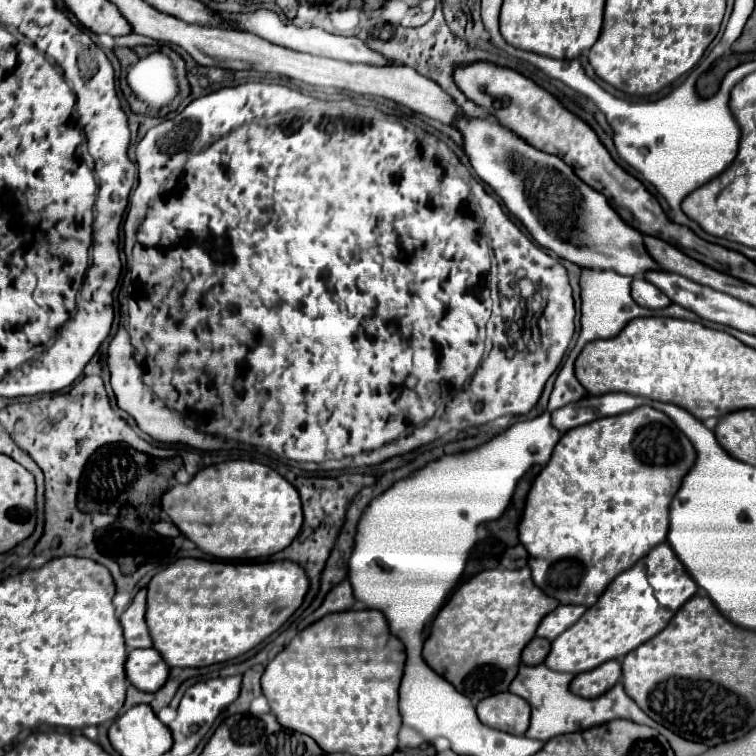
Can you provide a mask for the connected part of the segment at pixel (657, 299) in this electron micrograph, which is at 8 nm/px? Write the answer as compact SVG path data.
M643 277L633 279L631 295L641 307L647 307L647 309L663 309L671 305L671 299L661 289L657 289L653 283L645 281Z

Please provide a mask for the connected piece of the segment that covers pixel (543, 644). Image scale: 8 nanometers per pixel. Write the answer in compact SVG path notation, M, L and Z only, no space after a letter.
M535 637L525 649L523 649L523 663L525 665L541 665L545 661L545 657L549 655L549 649L551 649L551 643L549 641L543 641L539 637Z

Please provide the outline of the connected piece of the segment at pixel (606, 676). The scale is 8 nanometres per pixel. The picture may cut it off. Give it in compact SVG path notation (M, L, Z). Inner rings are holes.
M613 659L595 667L593 671L585 671L577 675L571 683L571 691L581 697L595 699L607 693L615 683L619 683L619 679L621 679L621 663Z

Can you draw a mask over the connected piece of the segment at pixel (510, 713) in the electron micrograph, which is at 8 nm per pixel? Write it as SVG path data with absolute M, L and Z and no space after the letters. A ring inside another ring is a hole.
M509 691L481 701L477 705L477 715L483 725L511 735L523 735L529 727L529 703Z

